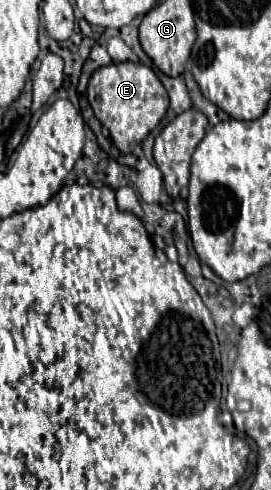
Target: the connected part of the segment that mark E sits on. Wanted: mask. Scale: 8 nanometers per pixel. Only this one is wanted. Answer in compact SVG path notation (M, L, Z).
M122 62L98 68L92 74L88 82L88 102L102 126L110 130L110 136L120 152L128 154L148 136L150 130L158 126L162 116L166 114L168 92L160 84L152 68L134 62Z

